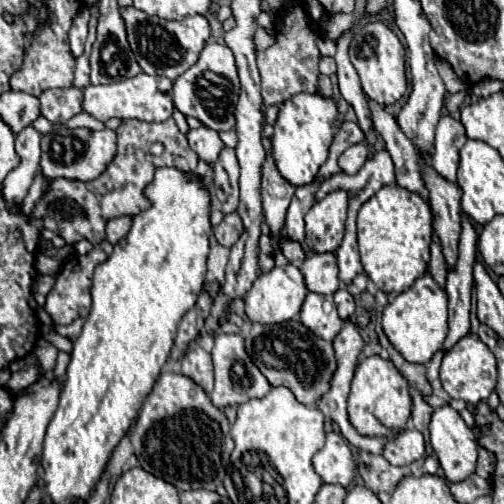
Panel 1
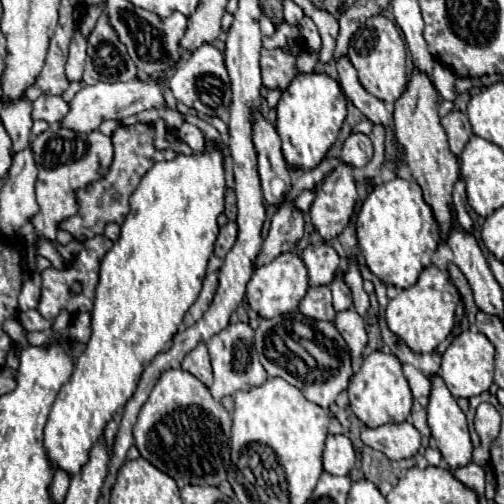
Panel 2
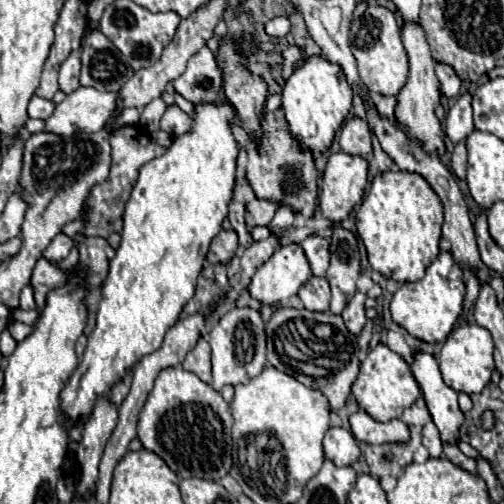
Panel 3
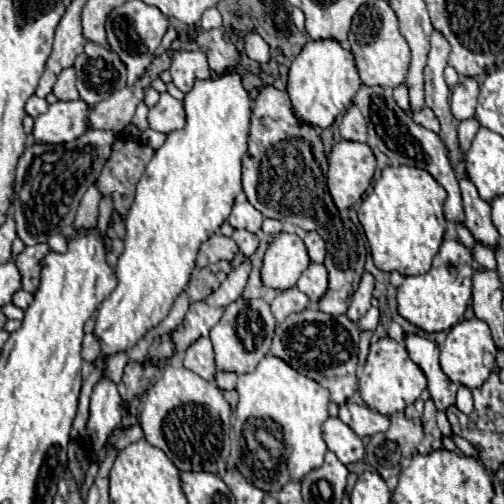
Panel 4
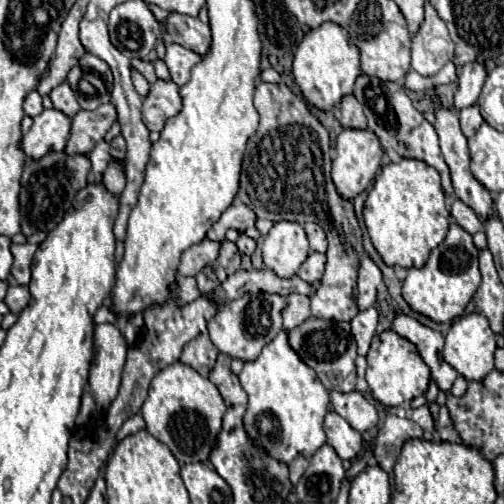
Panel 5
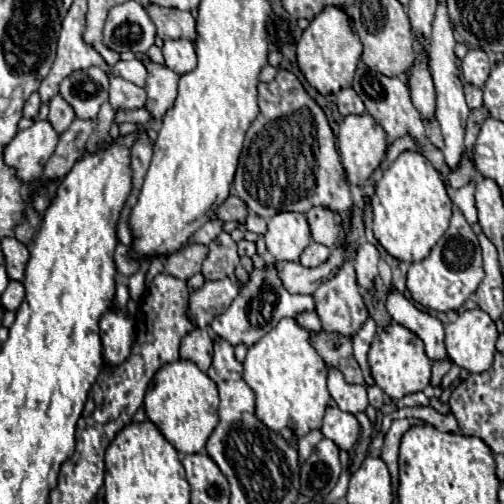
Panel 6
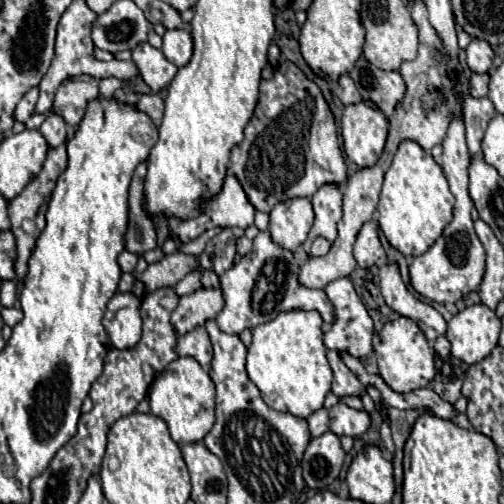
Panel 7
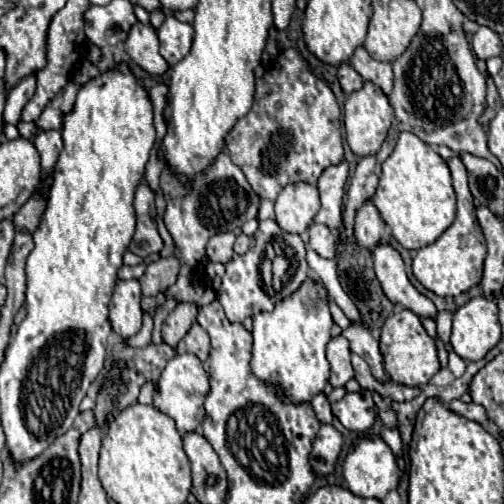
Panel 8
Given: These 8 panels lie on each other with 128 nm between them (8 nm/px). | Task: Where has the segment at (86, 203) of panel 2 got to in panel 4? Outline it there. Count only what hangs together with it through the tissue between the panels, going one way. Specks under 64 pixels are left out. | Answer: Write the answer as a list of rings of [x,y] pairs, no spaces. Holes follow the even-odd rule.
[[[118,138],[112,146],[112,156],[104,164],[98,176],[98,190],[106,196],[112,196],[114,210],[126,216],[128,208],[132,206],[136,184],[152,160],[154,150],[134,140]]]

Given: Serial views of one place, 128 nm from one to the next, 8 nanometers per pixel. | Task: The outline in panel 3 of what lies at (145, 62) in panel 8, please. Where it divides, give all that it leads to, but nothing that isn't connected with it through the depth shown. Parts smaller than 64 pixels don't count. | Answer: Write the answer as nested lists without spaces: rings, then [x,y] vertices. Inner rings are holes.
[[[176,104],[168,106],[162,120],[160,120],[160,128],[168,134],[174,134],[174,136],[180,136],[184,132],[188,132],[188,128],[192,128],[192,118],[182,112]]]

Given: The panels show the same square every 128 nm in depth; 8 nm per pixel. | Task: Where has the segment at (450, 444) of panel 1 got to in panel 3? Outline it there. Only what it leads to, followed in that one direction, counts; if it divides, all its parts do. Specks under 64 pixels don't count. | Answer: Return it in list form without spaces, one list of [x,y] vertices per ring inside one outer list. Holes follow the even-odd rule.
[[[416,350],[412,360],[412,374],[424,392],[430,416],[434,418],[434,424],[440,430],[442,442],[456,444],[464,414],[458,408],[458,392],[446,386],[440,376],[438,360],[428,352]]]

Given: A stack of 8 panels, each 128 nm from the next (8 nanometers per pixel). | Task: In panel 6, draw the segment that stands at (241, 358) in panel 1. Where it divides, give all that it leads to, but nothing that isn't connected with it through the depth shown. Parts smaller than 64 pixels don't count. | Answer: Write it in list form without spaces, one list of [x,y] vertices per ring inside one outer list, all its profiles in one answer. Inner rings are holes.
[[[264,264],[264,266],[252,268],[248,282],[240,284],[238,296],[234,298],[230,308],[224,314],[214,318],[212,330],[220,338],[228,340],[232,346],[236,346],[240,342],[244,342],[246,346],[252,346],[252,344],[256,344],[256,340],[260,340],[260,336],[270,332],[280,322],[280,318],[296,316],[302,312],[314,312],[314,296],[290,294],[280,280],[280,272],[278,272],[276,264]]]

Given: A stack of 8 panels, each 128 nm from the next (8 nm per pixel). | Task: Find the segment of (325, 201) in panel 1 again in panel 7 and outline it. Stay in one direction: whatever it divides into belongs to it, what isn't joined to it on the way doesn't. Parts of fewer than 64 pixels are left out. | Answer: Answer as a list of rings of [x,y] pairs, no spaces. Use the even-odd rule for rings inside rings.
[[[362,100],[350,104],[342,114],[342,138],[346,156],[358,166],[372,166],[384,150],[388,134],[388,118],[372,102]]]

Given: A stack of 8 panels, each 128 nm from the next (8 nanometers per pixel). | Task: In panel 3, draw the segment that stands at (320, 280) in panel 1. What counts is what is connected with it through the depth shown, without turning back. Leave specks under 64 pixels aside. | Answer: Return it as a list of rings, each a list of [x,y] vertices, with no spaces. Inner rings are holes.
[[[308,236],[302,244],[300,244],[308,256],[308,262],[310,262],[310,268],[312,268],[312,274],[314,276],[324,276],[326,270],[328,270],[328,240],[322,238],[322,236]]]

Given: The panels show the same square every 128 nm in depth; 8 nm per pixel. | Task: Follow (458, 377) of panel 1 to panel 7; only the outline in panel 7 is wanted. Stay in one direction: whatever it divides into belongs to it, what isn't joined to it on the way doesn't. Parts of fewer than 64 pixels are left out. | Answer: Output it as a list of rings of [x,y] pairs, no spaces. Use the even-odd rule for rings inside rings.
[[[472,304],[458,312],[448,322],[448,340],[452,344],[452,356],[476,364],[484,360],[498,344],[500,318],[484,304]]]

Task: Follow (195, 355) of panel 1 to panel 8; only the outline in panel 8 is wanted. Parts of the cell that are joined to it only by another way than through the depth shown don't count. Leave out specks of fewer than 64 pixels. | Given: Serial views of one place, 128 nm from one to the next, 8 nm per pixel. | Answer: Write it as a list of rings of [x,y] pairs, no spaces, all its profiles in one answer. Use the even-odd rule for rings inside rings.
[[[194,322],[192,328],[188,330],[188,334],[178,342],[176,350],[178,350],[178,354],[192,352],[204,362],[208,358],[208,354],[210,354],[210,338],[208,338],[206,330],[198,322]]]

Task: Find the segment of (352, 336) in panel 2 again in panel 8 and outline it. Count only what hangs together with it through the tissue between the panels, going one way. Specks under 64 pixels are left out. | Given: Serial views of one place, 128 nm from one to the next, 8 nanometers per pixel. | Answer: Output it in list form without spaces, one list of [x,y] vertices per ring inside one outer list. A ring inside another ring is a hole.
[[[368,198],[356,212],[354,236],[362,248],[372,250],[376,244],[384,242],[384,234],[386,234],[386,224],[378,208],[374,206],[374,200]]]

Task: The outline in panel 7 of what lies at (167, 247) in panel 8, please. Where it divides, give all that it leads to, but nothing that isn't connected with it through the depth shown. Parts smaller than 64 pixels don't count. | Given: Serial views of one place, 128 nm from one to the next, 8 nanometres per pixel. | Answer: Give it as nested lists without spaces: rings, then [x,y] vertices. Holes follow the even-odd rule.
[[[216,227],[204,232],[197,239],[187,244],[182,244],[180,247],[180,251],[186,254],[193,255],[195,257],[199,257],[204,251],[207,241],[214,235],[219,234],[222,230],[223,228]]]

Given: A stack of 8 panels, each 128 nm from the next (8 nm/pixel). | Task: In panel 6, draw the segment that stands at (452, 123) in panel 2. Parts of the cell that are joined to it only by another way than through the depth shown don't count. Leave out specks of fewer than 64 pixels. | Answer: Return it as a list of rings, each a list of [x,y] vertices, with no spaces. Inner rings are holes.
[[[482,48],[468,50],[468,54],[462,60],[462,76],[464,76],[464,82],[476,84],[478,88],[484,86],[484,82],[490,76],[490,60]]]

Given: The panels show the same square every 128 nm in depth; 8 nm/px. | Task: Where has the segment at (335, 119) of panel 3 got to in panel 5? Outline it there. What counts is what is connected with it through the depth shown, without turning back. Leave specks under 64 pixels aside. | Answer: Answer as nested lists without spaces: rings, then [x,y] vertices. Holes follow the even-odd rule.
[[[324,22],[304,34],[294,54],[292,72],[306,100],[320,110],[330,110],[342,100],[342,96],[352,94],[354,80],[360,74],[360,52],[344,26],[336,22]]]

